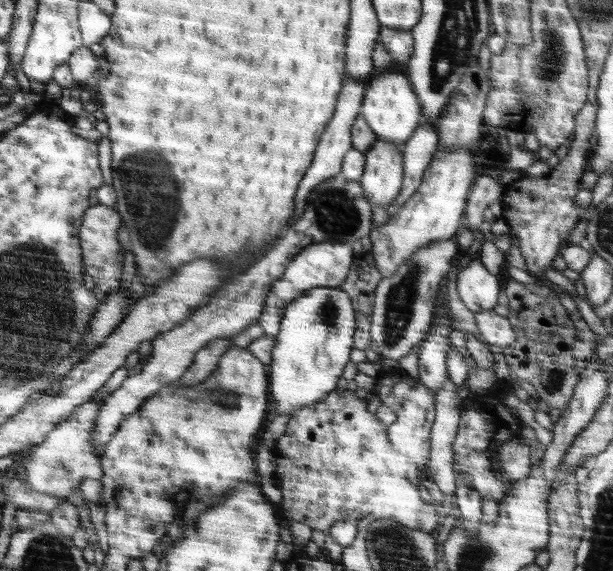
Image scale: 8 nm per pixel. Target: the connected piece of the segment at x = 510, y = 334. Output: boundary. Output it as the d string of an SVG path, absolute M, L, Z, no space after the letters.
M493 310L475 313L479 334L493 349L501 350L516 342L517 336L511 322Z

